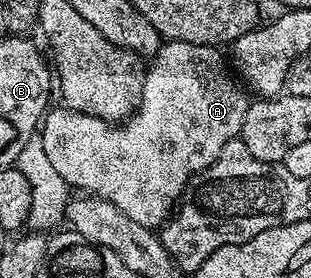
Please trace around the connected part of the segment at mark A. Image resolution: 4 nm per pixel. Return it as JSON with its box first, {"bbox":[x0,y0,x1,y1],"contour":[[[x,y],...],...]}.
{"bbox":[38,41,250,228],"contour":[[[165,41],[163,45],[160,47],[159,53],[157,53],[152,59],[152,67],[147,67],[146,73],[144,74],[144,87],[142,88],[142,92],[140,93],[140,106],[136,110],[136,113],[132,115],[131,118],[127,119],[123,124],[120,125],[113,125],[113,123],[110,122],[104,122],[101,118],[94,118],[92,116],[86,116],[82,112],[78,112],[74,108],[59,108],[60,110],[55,110],[55,108],[49,109],[47,113],[45,113],[43,119],[42,119],[42,125],[38,131],[38,137],[40,139],[40,143],[42,144],[42,148],[46,148],[46,157],[50,160],[50,164],[54,164],[55,170],[58,172],[58,176],[62,176],[62,180],[66,180],[66,184],[70,188],[75,188],[76,186],[78,189],[77,191],[83,192],[85,195],[88,196],[95,196],[97,198],[101,198],[102,200],[108,200],[110,204],[114,204],[114,208],[122,208],[122,212],[126,212],[126,216],[130,216],[130,220],[138,220],[138,224],[142,224],[143,226],[149,227],[149,228],[160,228],[163,227],[164,223],[168,221],[169,218],[172,217],[178,203],[180,200],[180,195],[184,192],[184,186],[185,184],[190,181],[191,178],[198,172],[202,172],[206,168],[210,168],[210,164],[214,164],[214,160],[218,160],[218,152],[222,152],[222,148],[226,148],[226,144],[230,140],[234,140],[235,138],[240,137],[240,129],[242,128],[242,120],[246,116],[246,112],[248,111],[248,107],[250,105],[249,99],[244,99],[245,91],[241,89],[241,87],[238,85],[237,79],[233,77],[233,75],[230,73],[229,67],[226,65],[224,67],[224,62],[222,59],[220,59],[220,53],[221,51],[217,49],[215,46],[199,46],[198,44],[192,44],[192,43],[184,43],[179,41]]]}

